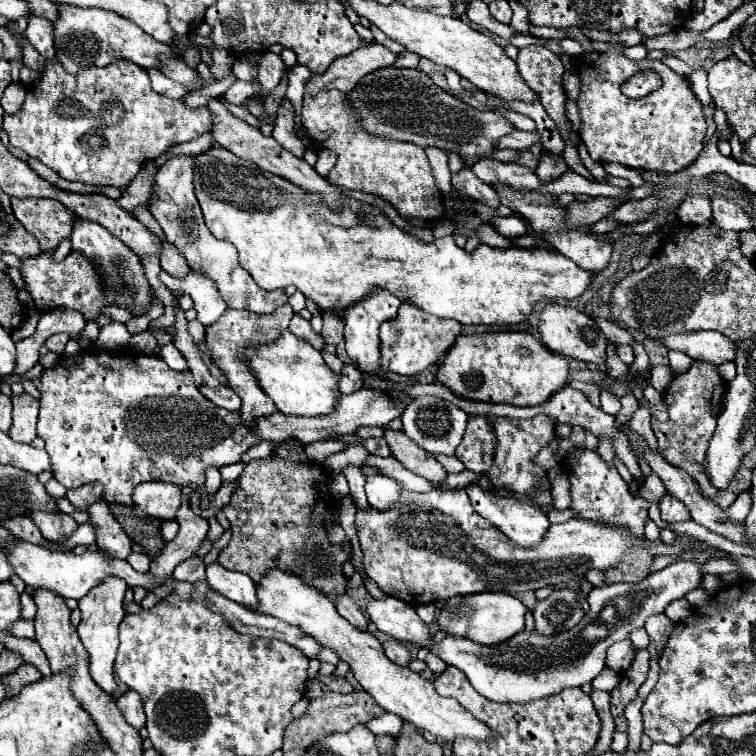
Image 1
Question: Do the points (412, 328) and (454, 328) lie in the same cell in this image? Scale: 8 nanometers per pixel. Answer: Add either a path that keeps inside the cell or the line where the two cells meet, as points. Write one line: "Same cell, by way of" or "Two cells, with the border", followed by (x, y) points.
Same cell, by way of (432, 330)

